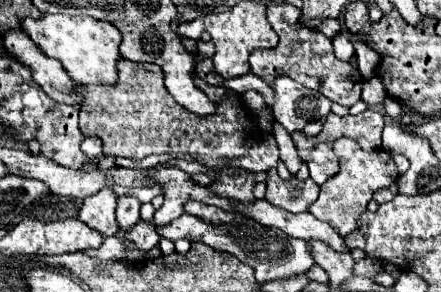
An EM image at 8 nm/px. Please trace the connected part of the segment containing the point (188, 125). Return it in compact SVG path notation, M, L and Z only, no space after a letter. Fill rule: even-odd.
M120 58L120 62L118 62L118 76L120 76L120 84L116 84L114 88L110 88L110 86L78 86L80 88L80 94L86 98L86 102L80 106L80 132L84 134L84 136L98 136L102 142L104 142L104 152L106 152L106 156L128 156L128 158L134 158L134 160L140 160L140 158L146 158L146 156L150 156L150 154L160 154L160 152L190 152L198 162L202 162L202 164L206 164L206 166L226 166L226 158L240 158L240 156L244 156L248 150L250 150L250 144L248 144L248 140L246 140L246 136L250 134L250 132L254 132L252 128L254 128L254 122L252 122L252 118L248 116L248 112L246 112L246 108L242 106L242 100L236 96L236 98L232 98L232 100L224 100L224 102L220 102L218 104L218 112L214 114L214 116L194 116L192 112L186 112L180 104L176 104L176 100L166 92L166 86L164 86L164 72L162 72L162 68L158 68L156 64L130 64L130 60L126 60L126 58Z

